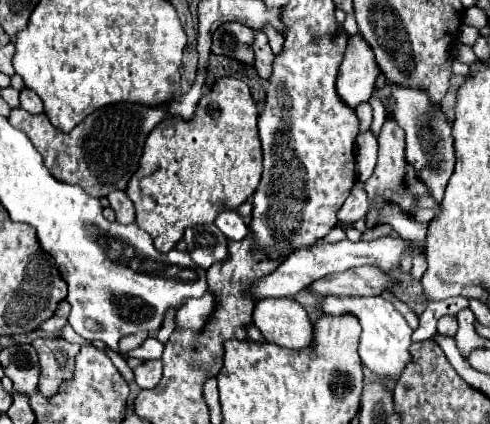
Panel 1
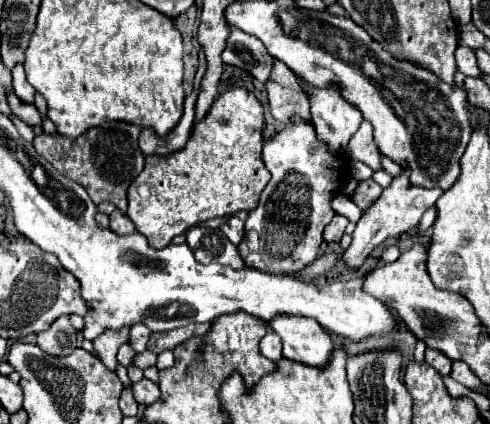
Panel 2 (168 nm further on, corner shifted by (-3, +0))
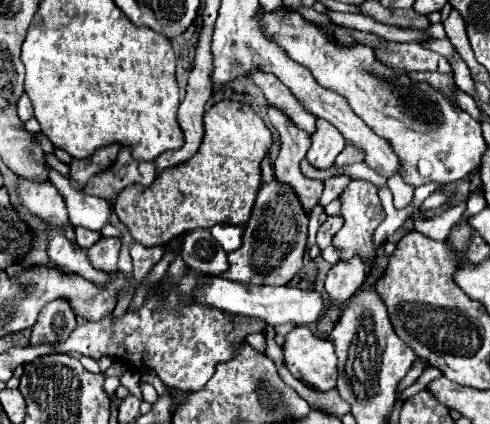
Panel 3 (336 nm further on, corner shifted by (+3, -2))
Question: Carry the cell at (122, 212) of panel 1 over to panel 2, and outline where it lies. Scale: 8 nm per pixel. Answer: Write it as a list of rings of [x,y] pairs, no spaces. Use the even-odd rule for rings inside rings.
[[[114,210],[112,214],[110,214],[110,226],[108,226],[110,230],[114,230],[116,234],[132,234],[136,228],[134,228],[134,224],[132,224],[132,220],[128,218],[128,216],[124,216],[124,214],[120,214],[118,210]]]

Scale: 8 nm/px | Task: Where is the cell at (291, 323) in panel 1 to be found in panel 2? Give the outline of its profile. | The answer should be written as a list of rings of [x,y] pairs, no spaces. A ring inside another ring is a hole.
[[[278,316],[270,326],[282,338],[284,358],[314,368],[324,368],[330,362],[334,352],[332,338],[314,318]]]

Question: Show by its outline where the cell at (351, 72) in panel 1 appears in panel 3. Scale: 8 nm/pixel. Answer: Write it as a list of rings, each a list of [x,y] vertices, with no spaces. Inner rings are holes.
[[[316,118],[316,132],[312,134],[312,146],[306,154],[306,160],[314,168],[330,168],[334,164],[334,158],[344,150],[344,138],[340,136],[340,130],[328,120]]]

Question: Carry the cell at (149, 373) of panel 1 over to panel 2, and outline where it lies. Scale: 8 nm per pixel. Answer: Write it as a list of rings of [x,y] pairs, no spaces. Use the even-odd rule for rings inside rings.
[[[142,378],[138,384],[132,384],[132,392],[134,392],[136,402],[144,404],[144,406],[148,406],[148,404],[152,404],[152,402],[156,402],[160,398],[158,384],[154,384],[154,382],[146,380],[146,378]]]

